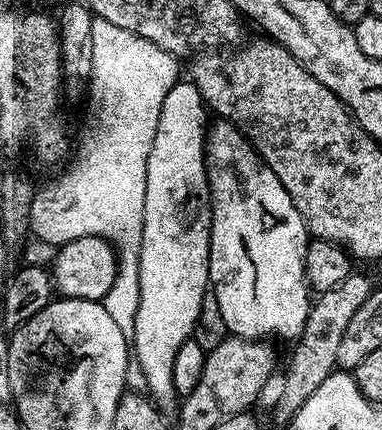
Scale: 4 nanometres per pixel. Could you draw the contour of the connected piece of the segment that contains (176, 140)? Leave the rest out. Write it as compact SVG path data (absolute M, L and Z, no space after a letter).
M193 82L175 83L165 98L153 153L149 157L139 264L140 307L132 332L132 347L137 364L146 374L149 392L158 401L176 395L173 375L176 355L192 339L193 331L199 329L204 315L202 306L212 287L214 196L205 152L208 142L206 115L208 108Z

